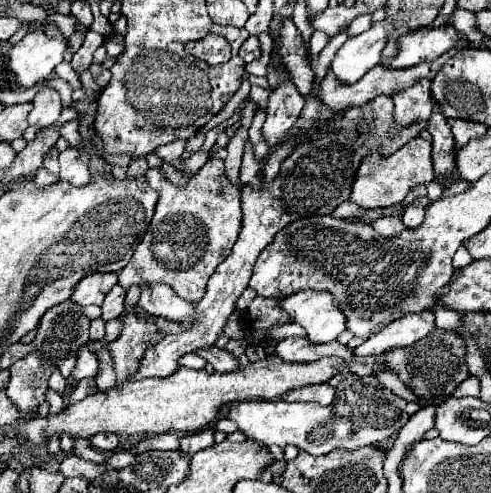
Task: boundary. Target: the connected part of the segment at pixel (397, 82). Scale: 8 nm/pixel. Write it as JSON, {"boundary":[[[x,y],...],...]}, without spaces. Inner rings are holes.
{"boundary":[[[466,43],[464,47],[452,47],[452,51],[446,51],[444,55],[440,55],[440,59],[436,59],[436,61],[432,61],[432,63],[420,63],[420,65],[416,65],[416,67],[408,67],[408,69],[400,69],[400,71],[396,71],[396,69],[384,69],[384,67],[380,67],[380,65],[376,65],[374,69],[370,69],[362,79],[358,79],[356,83],[352,83],[352,85],[344,85],[344,83],[340,83],[334,75],[332,75],[331,68],[328,69],[324,81],[320,83],[320,99],[330,107],[330,109],[334,109],[334,111],[340,111],[340,109],[346,109],[348,105],[364,105],[368,99],[374,99],[376,95],[394,95],[394,93],[398,93],[398,91],[402,91],[402,89],[408,89],[408,87],[412,87],[420,77],[426,77],[426,79],[434,79],[436,77],[436,73],[440,71],[440,67],[448,61],[448,57],[452,57],[452,55],[456,55],[458,51],[462,51],[462,49],[470,49],[472,45],[470,43]]]}

